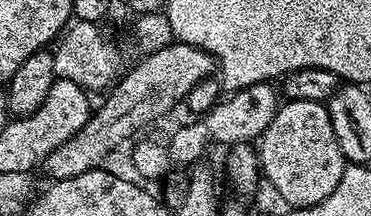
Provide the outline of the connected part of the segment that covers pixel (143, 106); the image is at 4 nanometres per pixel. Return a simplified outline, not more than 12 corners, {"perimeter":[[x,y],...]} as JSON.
{"perimeter":[[173,40],[145,53],[54,148],[52,182],[101,169],[127,138],[166,117],[198,80],[206,51]]}

